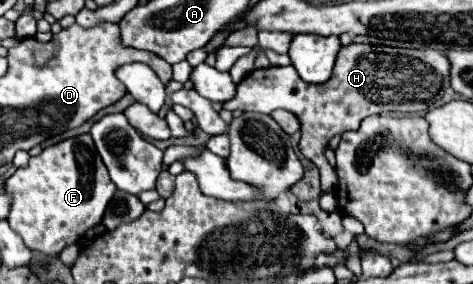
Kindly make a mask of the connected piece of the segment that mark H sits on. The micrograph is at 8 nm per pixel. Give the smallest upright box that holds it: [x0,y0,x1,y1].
[223,43,451,193]

